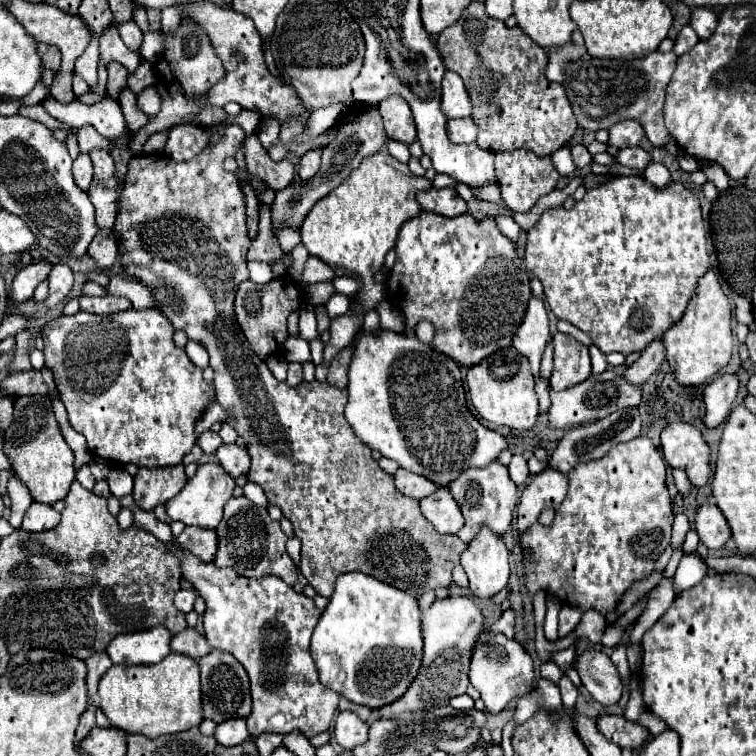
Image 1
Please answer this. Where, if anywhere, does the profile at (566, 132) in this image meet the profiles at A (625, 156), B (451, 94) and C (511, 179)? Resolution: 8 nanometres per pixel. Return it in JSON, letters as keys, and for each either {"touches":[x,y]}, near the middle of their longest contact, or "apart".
{"A":"apart","B":{"touches":[465,88]},"C":{"touches":[525,149]}}

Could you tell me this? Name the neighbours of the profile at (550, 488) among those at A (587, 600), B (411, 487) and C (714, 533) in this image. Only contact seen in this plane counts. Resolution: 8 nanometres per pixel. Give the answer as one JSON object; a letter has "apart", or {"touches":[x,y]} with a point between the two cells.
{"A":{"touches":[566,492]},"B":"apart","C":"apart"}

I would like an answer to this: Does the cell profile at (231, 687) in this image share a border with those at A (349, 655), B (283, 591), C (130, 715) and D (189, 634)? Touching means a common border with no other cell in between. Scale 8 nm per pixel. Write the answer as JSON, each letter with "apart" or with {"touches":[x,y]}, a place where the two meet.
{"A":"apart","B":{"touches":[245,671]},"C":{"touches":[200,689]},"D":{"touches":[205,655]}}

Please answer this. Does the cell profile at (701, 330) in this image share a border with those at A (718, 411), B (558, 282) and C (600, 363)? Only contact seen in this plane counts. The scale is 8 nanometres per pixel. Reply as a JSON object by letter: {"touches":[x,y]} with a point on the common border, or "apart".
{"A":{"touches":[711,378]},"B":{"touches":[687,304]},"C":"apart"}

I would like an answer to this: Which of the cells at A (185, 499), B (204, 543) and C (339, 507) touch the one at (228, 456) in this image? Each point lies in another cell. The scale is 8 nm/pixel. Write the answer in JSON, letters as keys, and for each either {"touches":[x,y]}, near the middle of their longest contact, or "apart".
{"A":{"touches":[226,471]},"B":"apart","C":{"touches":[250,459]}}

